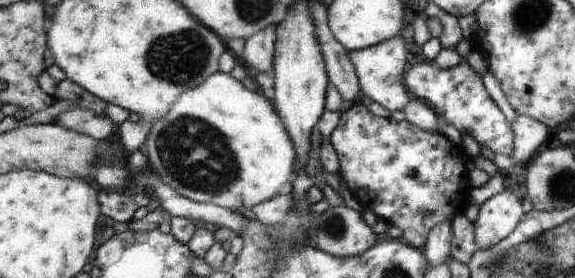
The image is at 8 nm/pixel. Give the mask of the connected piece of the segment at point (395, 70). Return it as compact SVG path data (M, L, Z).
M401 35L397 38L378 43L377 46L367 47L363 50L348 51L350 53L350 61L354 65L354 69L359 81L360 92L372 99L373 102L380 103L384 109L388 111L402 110L403 107L409 105L408 97L404 95L402 99L384 99L390 97L390 85L398 85L404 77L404 69L406 69L406 43Z

